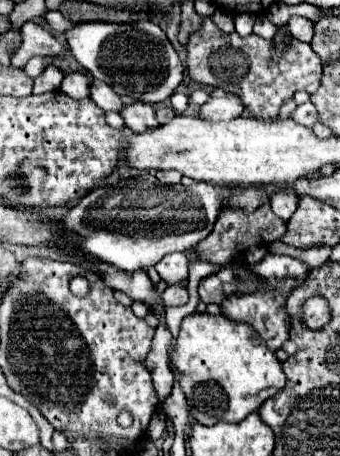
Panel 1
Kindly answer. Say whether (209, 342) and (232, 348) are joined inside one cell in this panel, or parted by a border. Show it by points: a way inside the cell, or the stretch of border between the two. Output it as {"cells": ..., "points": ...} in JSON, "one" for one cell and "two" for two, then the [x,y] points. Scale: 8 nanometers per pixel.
{"cells":"one","points":[[219,351]]}

